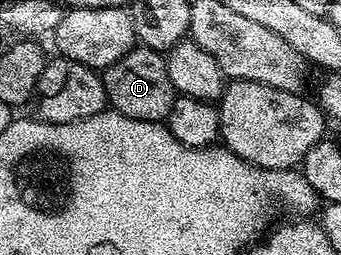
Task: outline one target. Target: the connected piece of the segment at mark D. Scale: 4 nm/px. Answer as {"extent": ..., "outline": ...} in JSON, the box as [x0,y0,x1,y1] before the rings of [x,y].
{"extent":[102,46,178,121],"outline":[[[137,46],[130,49],[118,62],[103,69],[102,79],[109,105],[131,120],[163,121],[170,114],[170,106],[174,106],[178,95],[170,82],[167,59],[153,48]]]}

